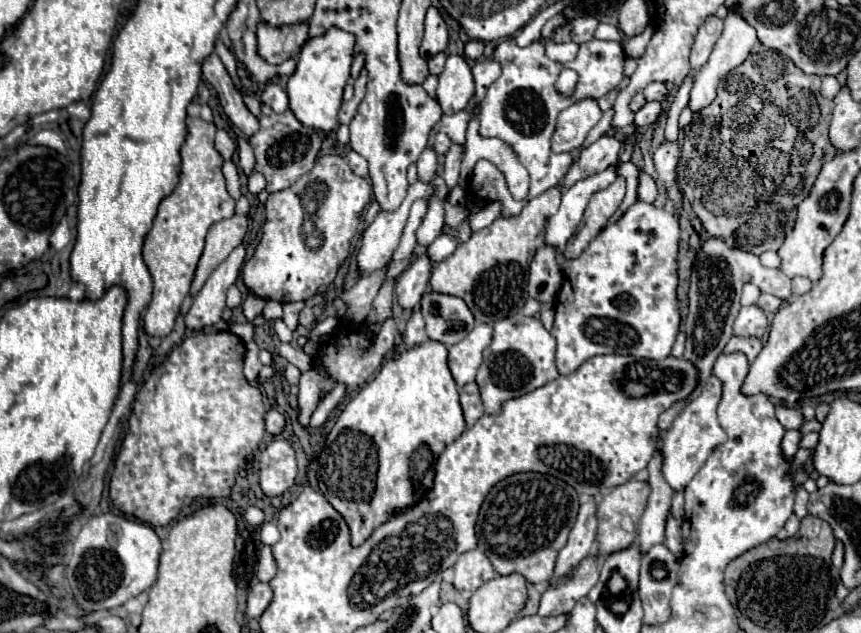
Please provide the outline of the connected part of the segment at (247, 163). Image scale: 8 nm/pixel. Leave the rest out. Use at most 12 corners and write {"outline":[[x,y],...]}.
{"outline":[[238,138],[240,166],[250,176],[256,166],[248,140]]}

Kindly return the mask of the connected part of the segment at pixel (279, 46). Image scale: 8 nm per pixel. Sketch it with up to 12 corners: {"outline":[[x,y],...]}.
{"outline":[[258,22],[258,54],[282,64],[310,38],[308,22]]}

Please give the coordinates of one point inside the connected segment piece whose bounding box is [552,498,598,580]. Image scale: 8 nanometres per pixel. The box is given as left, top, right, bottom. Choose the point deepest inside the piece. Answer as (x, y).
(583, 534)

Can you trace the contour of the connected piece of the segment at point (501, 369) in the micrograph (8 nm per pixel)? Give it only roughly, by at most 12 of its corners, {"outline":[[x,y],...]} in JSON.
{"outline":[[540,318],[494,324],[476,382],[488,414],[556,380]]}

